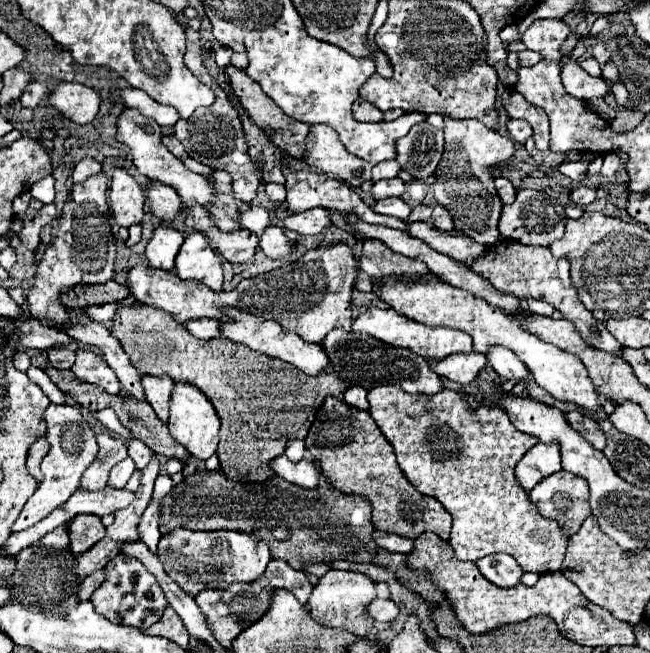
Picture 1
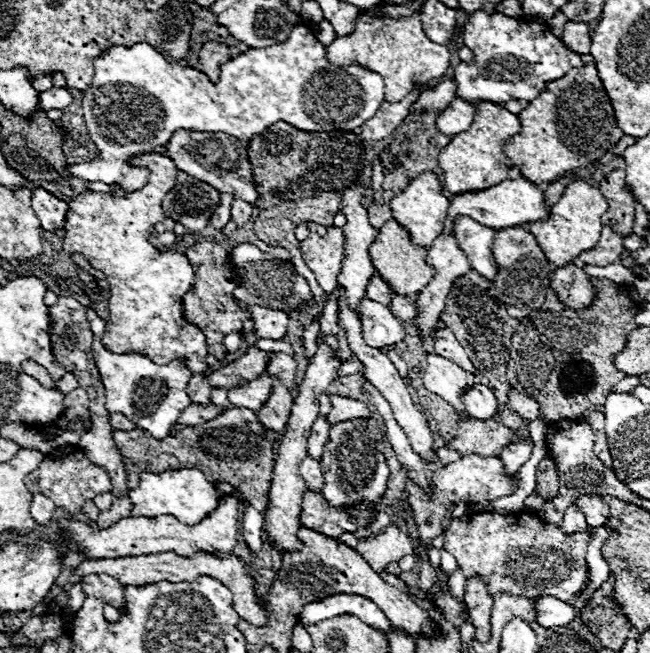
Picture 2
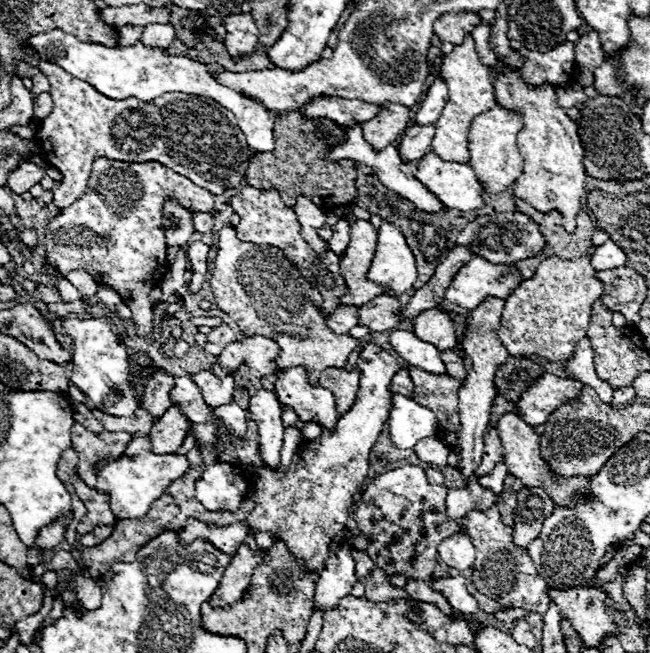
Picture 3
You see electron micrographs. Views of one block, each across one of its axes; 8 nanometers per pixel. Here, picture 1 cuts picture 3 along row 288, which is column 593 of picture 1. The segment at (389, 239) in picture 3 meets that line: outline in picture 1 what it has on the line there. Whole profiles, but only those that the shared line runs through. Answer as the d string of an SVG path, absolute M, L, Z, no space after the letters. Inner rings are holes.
M430 272L424 274L418 280L410 280L404 276L384 276L374 280L374 294L378 294L388 306L398 310L400 314L422 322L426 326L448 326L464 330L474 340L474 350L486 354L492 346L504 346L512 350L530 370L532 378L538 386L542 386L546 392L550 392L556 400L574 402L576 406L584 410L598 410L598 394L592 386L592 380L588 376L586 366L580 362L580 358L560 350L554 344L548 344L534 336L532 332L524 330L516 316L504 314L496 306L488 306L488 302L468 294L466 290L452 288L446 282L440 282L440 278L432 276Z

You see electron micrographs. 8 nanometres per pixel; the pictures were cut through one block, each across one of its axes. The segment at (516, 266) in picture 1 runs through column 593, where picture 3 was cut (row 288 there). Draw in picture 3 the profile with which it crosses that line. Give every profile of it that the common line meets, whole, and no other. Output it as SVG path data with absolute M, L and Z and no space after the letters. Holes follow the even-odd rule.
M246 184L240 190L240 194L230 198L228 204L240 216L240 224L236 226L236 234L240 240L252 242L252 244L266 244L266 246L284 250L284 254L288 256L288 260L292 260L298 272L302 272L302 276L314 282L318 292L322 292L322 312L330 314L334 312L334 308L340 306L338 298L346 292L346 282L340 274L338 256L332 250L328 250L326 254L316 254L310 248L310 244L306 244L306 240L300 236L300 224L296 220L296 214L282 202L276 190L258 190Z

